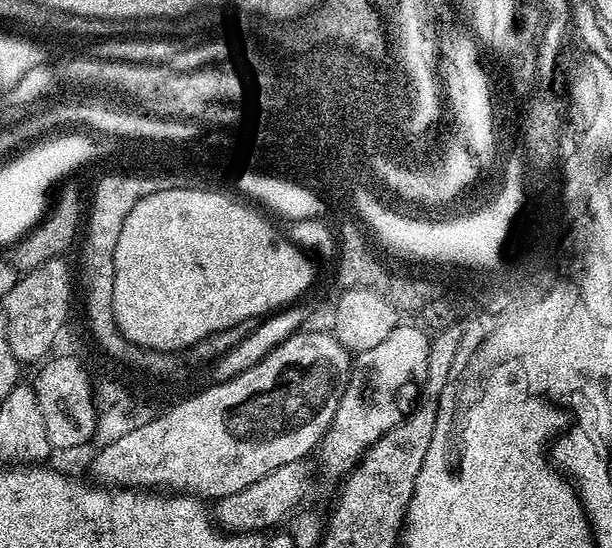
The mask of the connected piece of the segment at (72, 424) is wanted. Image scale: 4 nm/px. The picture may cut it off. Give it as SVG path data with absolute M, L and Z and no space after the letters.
M56 355L47 358L37 368L38 376L32 379L32 386L40 413L44 413L44 429L48 433L51 448L70 451L73 447L84 446L86 442L89 444L93 438L98 416L94 406L95 384L90 383L90 375L82 368L80 360L70 355Z

